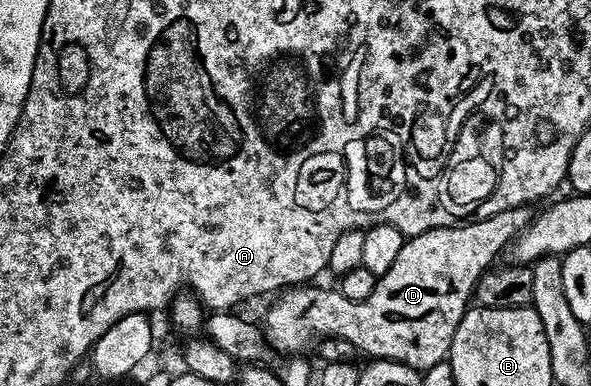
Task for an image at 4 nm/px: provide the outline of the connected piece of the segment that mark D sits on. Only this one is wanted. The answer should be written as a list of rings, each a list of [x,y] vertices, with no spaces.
[[[526,206],[509,208],[500,210],[500,214],[492,214],[492,218],[455,224],[453,228],[433,228],[421,232],[419,236],[409,237],[403,243],[400,254],[396,254],[396,262],[392,262],[384,275],[375,279],[372,294],[368,294],[366,300],[349,300],[338,290],[329,292],[326,288],[310,288],[314,286],[287,287],[266,312],[264,339],[273,351],[275,348],[285,354],[302,354],[313,340],[330,336],[326,338],[347,340],[351,349],[358,351],[359,348],[367,352],[370,358],[399,360],[401,364],[419,370],[436,366],[450,355],[456,326],[460,326],[467,308],[471,307],[478,279],[495,263],[493,260],[497,256],[501,257],[506,247],[527,228],[532,219],[530,211]]]

